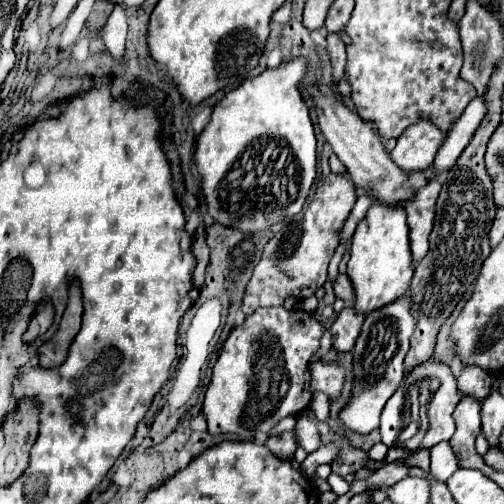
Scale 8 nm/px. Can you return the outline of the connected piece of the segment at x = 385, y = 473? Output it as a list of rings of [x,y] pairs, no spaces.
[[[396,460],[396,462],[386,462],[380,470],[376,470],[366,482],[356,482],[352,484],[352,492],[354,494],[362,494],[366,488],[370,486],[392,486],[396,484],[398,480],[406,478],[410,474],[410,470],[414,470],[414,466],[408,466],[406,462],[402,460]]]

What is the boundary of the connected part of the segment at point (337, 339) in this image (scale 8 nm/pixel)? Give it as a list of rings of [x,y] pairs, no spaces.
[[[346,306],[332,324],[332,336],[334,336],[334,348],[340,352],[348,352],[354,348],[356,338],[360,334],[364,316],[356,312],[352,306]]]

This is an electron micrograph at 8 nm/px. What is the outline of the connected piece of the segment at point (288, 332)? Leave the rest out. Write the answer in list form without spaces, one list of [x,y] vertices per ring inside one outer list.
[[[258,308],[246,316],[244,324],[234,328],[226,338],[218,360],[212,368],[212,378],[204,394],[202,412],[208,422],[210,434],[230,432],[242,438],[252,438],[256,432],[270,432],[288,414],[300,414],[308,408],[312,394],[308,392],[308,364],[314,352],[320,348],[322,322],[304,310],[278,308]]]

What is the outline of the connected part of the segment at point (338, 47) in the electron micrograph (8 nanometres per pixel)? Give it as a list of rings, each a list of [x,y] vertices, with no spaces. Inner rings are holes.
[[[338,32],[328,34],[328,54],[330,54],[330,62],[334,68],[334,82],[338,82],[346,70],[346,44],[342,42]]]

